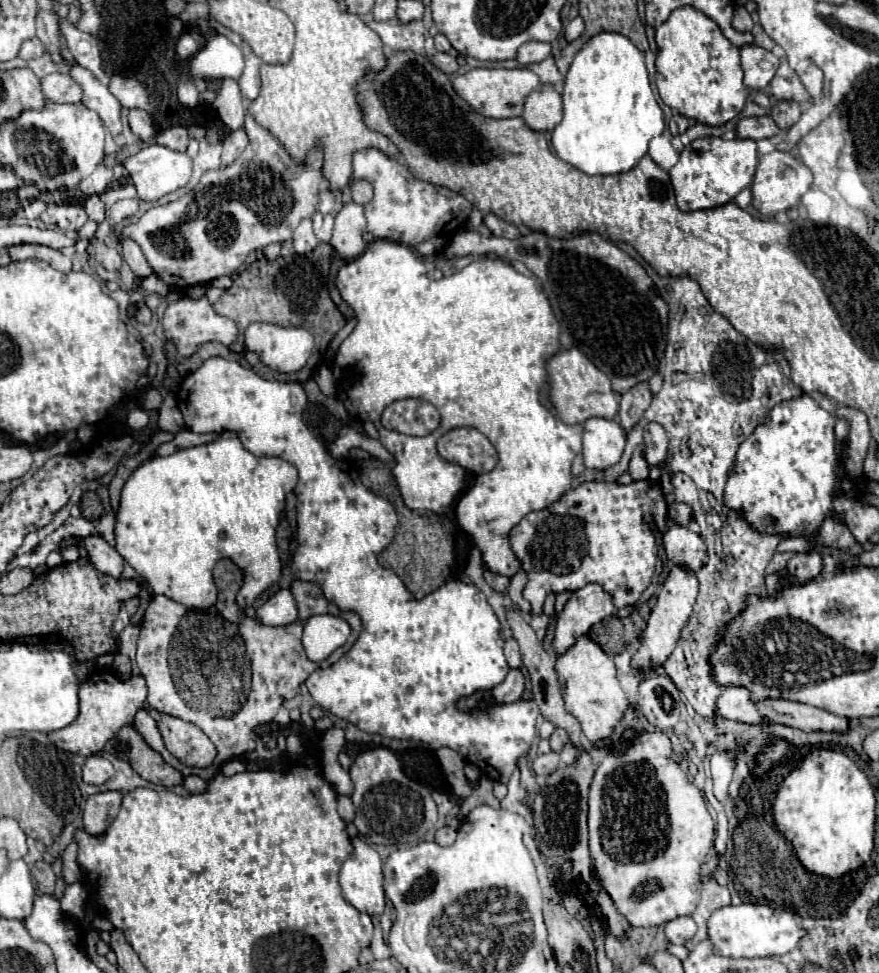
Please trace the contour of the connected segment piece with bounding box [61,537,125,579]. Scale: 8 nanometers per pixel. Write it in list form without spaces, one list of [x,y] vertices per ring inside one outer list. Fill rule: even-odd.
[[[87,537],[87,539],[67,539],[61,543],[61,547],[73,545],[73,543],[81,543],[85,545],[91,563],[105,575],[111,575],[115,579],[119,579],[123,575],[123,557],[117,553],[117,549],[113,545],[109,545],[103,537]]]

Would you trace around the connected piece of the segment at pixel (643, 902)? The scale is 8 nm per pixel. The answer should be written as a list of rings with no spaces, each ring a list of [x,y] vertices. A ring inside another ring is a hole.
[[[629,727],[623,731],[623,741],[629,743],[627,751],[619,753],[617,749],[609,749],[605,751],[603,761],[599,763],[595,777],[591,781],[591,791],[589,791],[589,849],[591,849],[591,859],[595,863],[595,871],[597,871],[597,879],[599,883],[605,887],[605,891],[609,893],[609,897],[613,899],[617,911],[621,915],[627,917],[627,921],[633,927],[659,927],[665,925],[667,921],[673,921],[677,917],[685,917],[685,915],[693,915],[699,903],[699,893],[701,893],[701,879],[699,879],[699,867],[705,861],[711,845],[713,845],[713,833],[715,833],[715,821],[711,819],[709,811],[707,811],[707,803],[703,797],[703,791],[699,791],[689,779],[687,773],[679,767],[679,763],[675,763],[673,757],[673,743],[669,739],[667,733],[663,731],[647,731],[643,727]]]

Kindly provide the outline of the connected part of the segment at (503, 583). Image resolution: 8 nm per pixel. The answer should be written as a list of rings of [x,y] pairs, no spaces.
[[[485,571],[485,579],[487,579],[487,583],[493,587],[496,591],[499,592],[507,592],[510,579],[508,577],[502,576],[502,575],[497,575],[495,576],[494,574],[491,576],[490,571]]]

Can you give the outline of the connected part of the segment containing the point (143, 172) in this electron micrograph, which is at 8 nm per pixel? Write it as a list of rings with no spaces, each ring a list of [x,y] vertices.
[[[157,143],[141,149],[141,151],[139,151],[137,155],[133,155],[133,157],[125,159],[125,169],[129,171],[129,175],[131,175],[131,179],[133,179],[135,187],[137,187],[139,199],[143,199],[143,201],[159,200],[161,204],[175,201],[189,192],[185,191],[185,187],[187,187],[189,181],[193,179],[193,171],[195,171],[193,165],[195,165],[195,163],[193,163],[193,159],[189,157],[187,153],[173,151],[173,149],[163,147],[163,145],[157,145]]]

